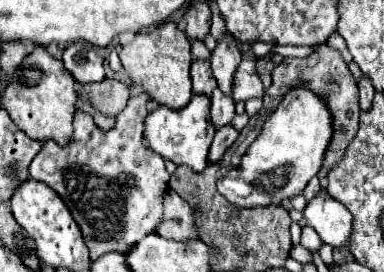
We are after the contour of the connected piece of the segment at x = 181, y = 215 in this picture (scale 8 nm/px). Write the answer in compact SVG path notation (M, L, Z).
M168 191L164 195L164 221L158 229L160 229L158 233L168 239L176 241L198 239L192 207L184 199L180 199L174 191Z

